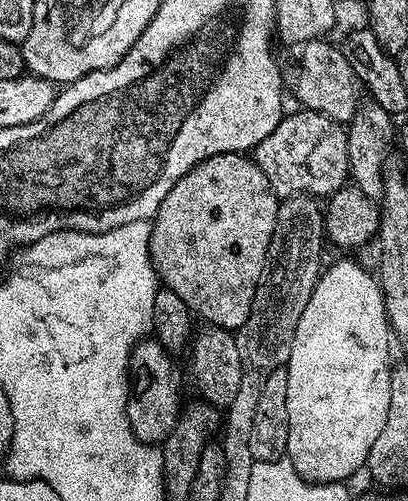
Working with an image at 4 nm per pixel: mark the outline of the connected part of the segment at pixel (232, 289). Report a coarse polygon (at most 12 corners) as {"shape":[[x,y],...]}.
{"shape":[[245,153],[211,155],[151,221],[160,284],[241,329],[279,198]]}

